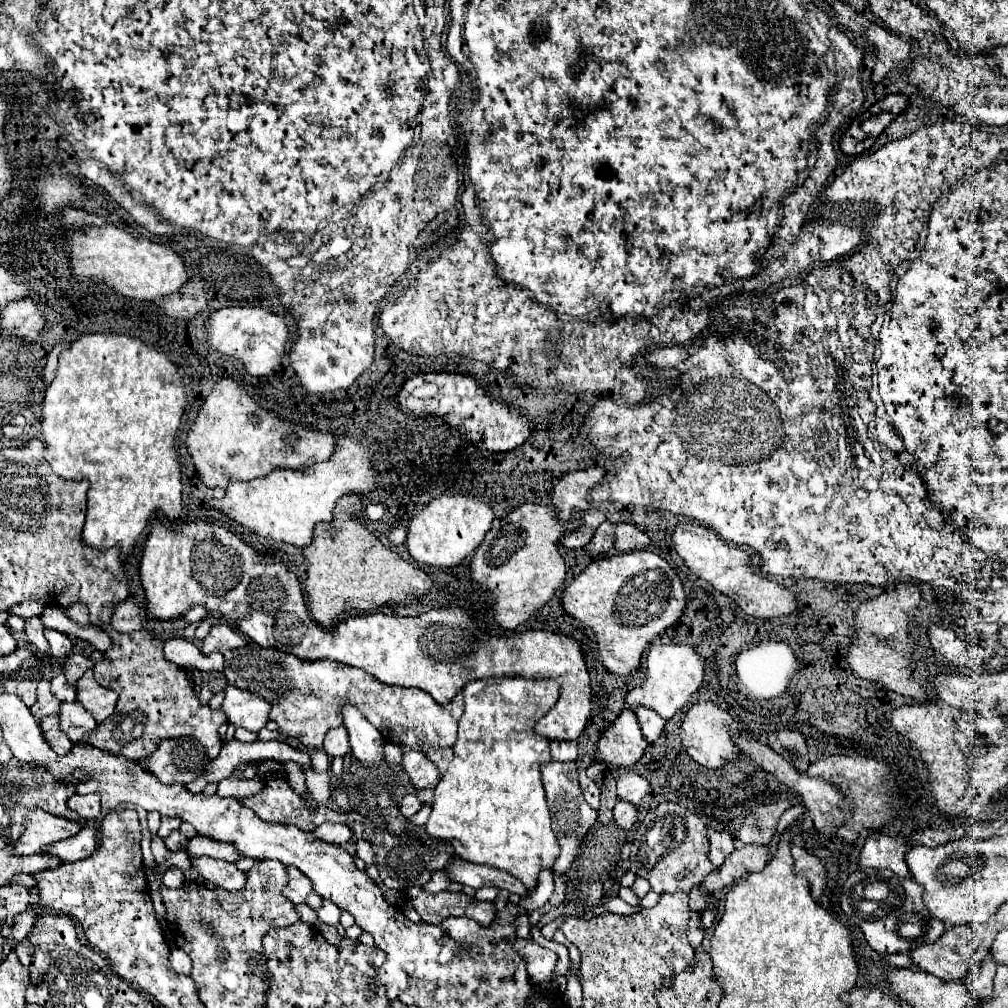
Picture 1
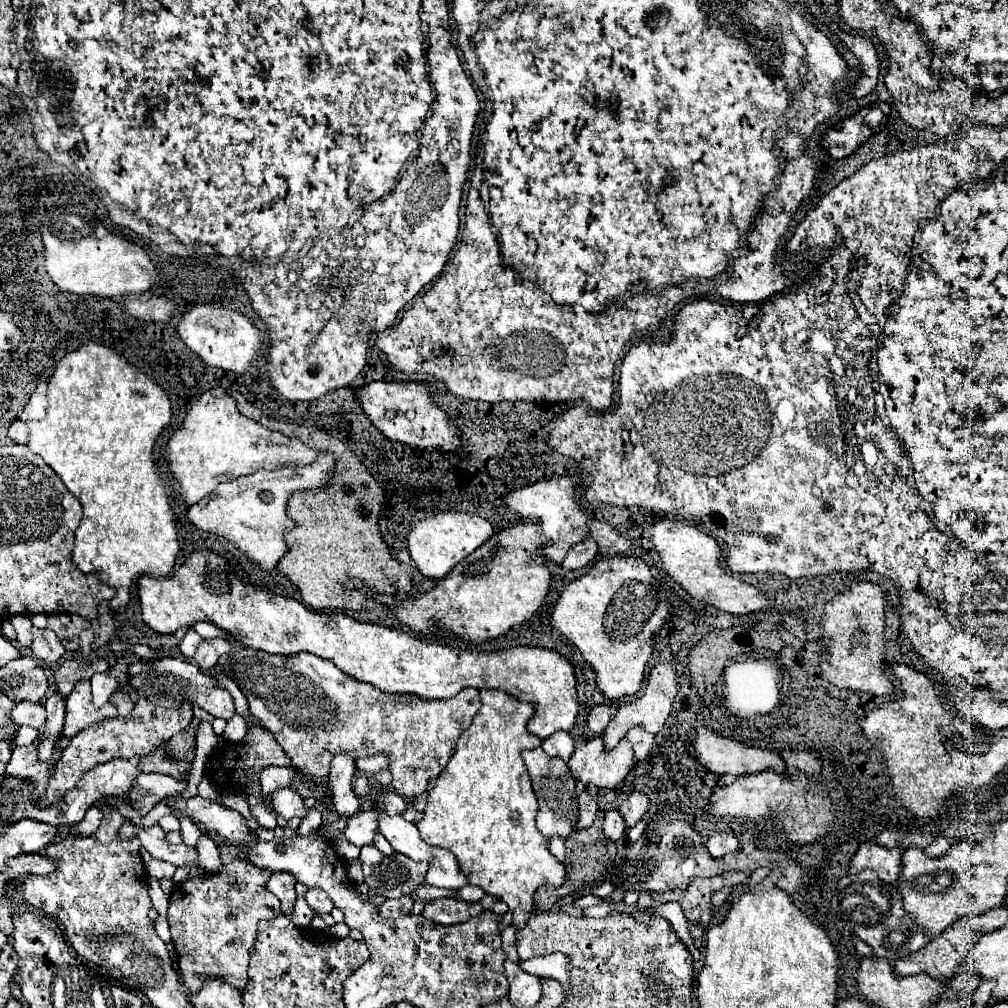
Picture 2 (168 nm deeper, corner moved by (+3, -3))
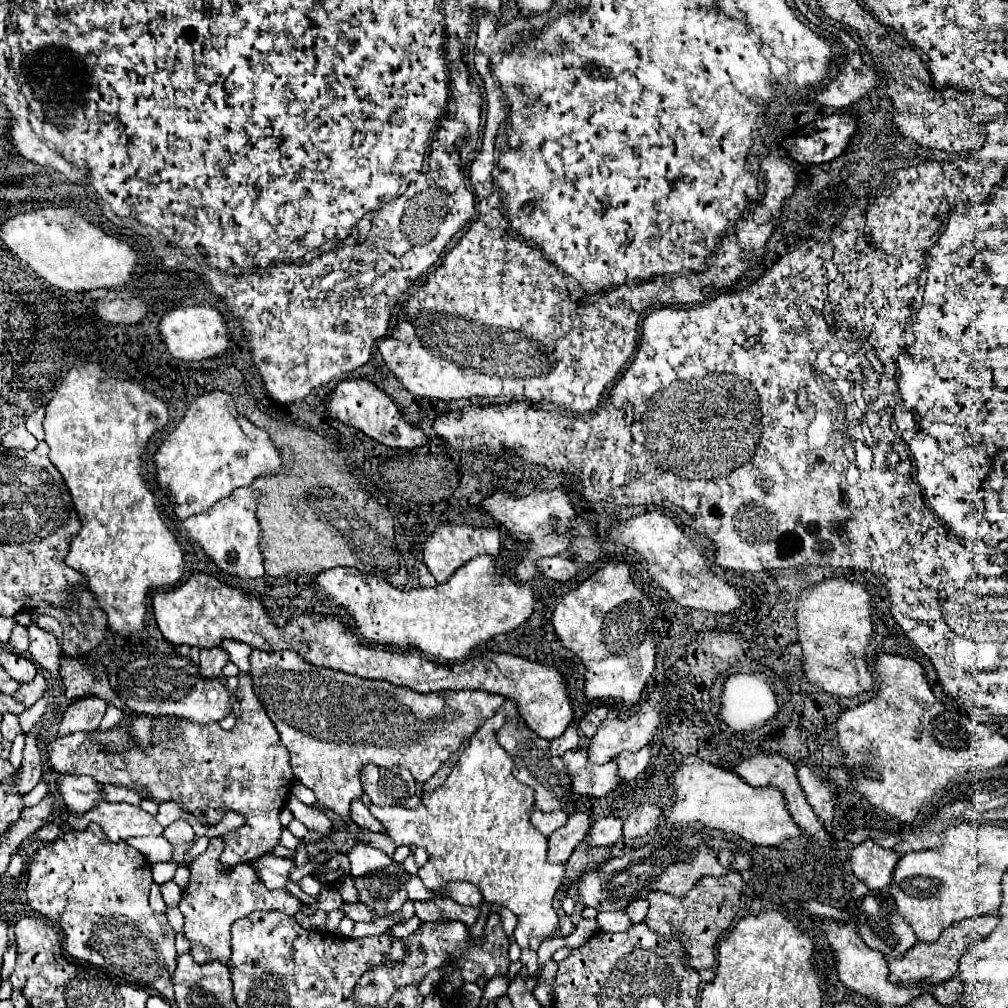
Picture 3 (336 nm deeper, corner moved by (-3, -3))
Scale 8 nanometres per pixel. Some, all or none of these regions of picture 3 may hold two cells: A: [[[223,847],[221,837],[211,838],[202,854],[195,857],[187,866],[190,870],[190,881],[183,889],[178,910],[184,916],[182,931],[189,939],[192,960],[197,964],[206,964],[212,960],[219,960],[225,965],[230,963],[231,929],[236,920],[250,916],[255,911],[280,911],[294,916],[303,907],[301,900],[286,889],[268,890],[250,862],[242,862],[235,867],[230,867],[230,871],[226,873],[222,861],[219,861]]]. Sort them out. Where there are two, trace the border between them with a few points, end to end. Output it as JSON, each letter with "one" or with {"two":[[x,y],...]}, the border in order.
{"A":"one"}

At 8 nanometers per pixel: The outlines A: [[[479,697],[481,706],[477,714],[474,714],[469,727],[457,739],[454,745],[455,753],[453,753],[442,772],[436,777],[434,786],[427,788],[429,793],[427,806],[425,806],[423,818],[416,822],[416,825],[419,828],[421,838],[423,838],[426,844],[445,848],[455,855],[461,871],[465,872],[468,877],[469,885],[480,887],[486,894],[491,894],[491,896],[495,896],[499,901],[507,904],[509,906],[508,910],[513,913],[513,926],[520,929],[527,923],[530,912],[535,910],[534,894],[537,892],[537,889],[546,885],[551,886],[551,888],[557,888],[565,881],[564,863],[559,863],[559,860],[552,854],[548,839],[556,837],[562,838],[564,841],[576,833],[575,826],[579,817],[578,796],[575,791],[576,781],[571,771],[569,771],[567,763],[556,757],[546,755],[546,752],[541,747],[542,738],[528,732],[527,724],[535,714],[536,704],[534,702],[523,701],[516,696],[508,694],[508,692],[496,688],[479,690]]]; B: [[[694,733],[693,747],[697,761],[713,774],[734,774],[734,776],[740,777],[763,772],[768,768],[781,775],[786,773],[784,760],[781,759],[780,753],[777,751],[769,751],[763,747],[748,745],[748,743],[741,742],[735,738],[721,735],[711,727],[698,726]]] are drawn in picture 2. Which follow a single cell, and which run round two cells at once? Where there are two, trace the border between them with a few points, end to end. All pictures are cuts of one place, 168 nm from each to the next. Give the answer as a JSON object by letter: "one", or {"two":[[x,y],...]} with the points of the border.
{"A":{"two":[[540,747],[526,749],[521,756],[538,803],[535,826],[547,839]]},"B":"one"}

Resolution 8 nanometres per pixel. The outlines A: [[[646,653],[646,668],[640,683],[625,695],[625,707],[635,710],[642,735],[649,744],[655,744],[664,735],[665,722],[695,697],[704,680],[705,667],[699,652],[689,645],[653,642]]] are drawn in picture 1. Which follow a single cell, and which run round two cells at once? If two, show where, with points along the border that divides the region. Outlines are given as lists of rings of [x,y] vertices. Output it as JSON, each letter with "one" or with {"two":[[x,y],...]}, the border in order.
{"A":{"two":[[634,709],[639,706],[652,709],[665,721]]}}

